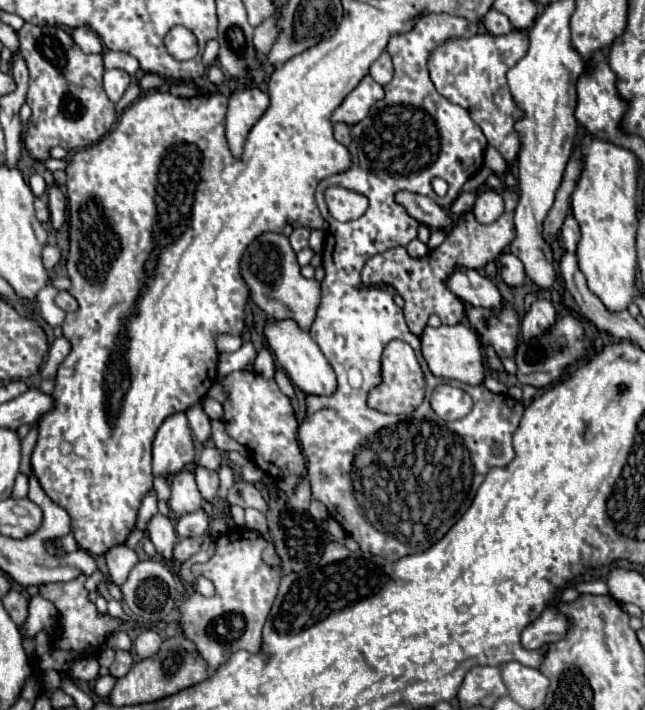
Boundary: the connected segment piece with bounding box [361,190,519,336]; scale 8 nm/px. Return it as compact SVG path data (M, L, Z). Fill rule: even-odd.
M507 190L505 212L501 214L501 218L497 218L491 224L479 224L475 220L473 212L457 216L453 226L449 228L447 240L439 248L431 250L425 258L411 258L403 246L389 248L389 250L373 256L361 270L363 286L375 286L375 284L383 282L383 284L395 288L395 292L405 300L405 306L403 306L405 322L409 326L409 330L416 336L421 336L432 314L439 316L443 324L459 324L465 318L465 304L461 302L461 298L457 298L445 286L445 282L447 282L449 274L453 274L453 270L457 270L459 266L481 270L481 268L485 268L487 262L495 260L499 254L505 252L505 248L515 238L513 214L515 214L517 200L519 200L519 196L515 192Z

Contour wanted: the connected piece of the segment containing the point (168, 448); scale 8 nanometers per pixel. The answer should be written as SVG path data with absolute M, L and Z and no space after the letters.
M185 412L165 418L153 442L153 474L177 474L195 460L195 442Z

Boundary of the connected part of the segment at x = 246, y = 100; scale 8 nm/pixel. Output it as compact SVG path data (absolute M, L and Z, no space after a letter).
M245 88L231 94L227 110L227 140L235 158L241 158L249 130L255 126L257 118L265 114L267 108L269 96L259 88Z

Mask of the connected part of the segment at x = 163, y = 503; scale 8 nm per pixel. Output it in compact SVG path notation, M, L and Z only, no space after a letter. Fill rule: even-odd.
M157 476L155 478L155 492L157 492L157 496L159 496L159 512L163 514L163 516L167 516L167 498L169 498L169 490L171 490L171 486L169 486L169 478L167 476Z

